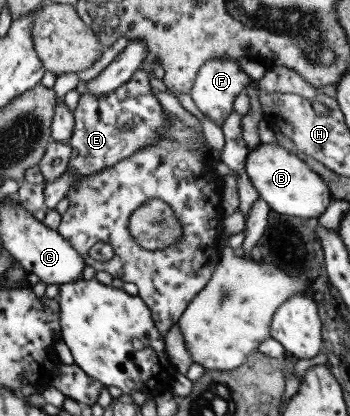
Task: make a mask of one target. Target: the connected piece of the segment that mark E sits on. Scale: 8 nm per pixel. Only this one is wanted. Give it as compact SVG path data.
M143 68L113 93L101 98L81 94L73 114L75 128L68 170L83 177L117 164L119 160L130 157L135 151L167 135L167 116L152 94L148 74Z

